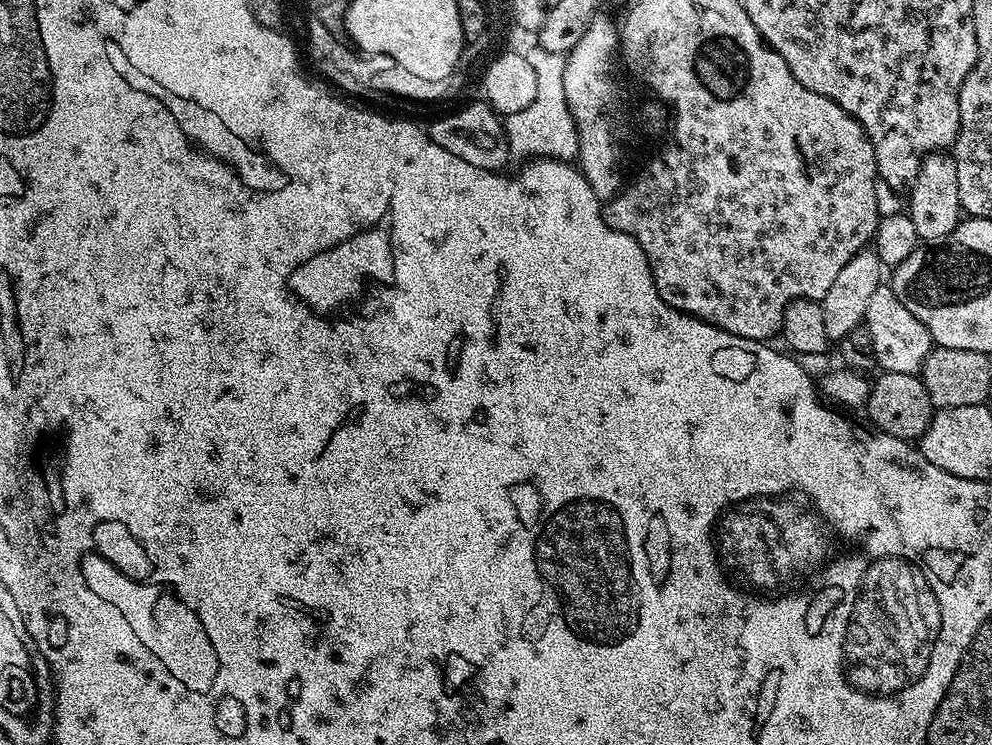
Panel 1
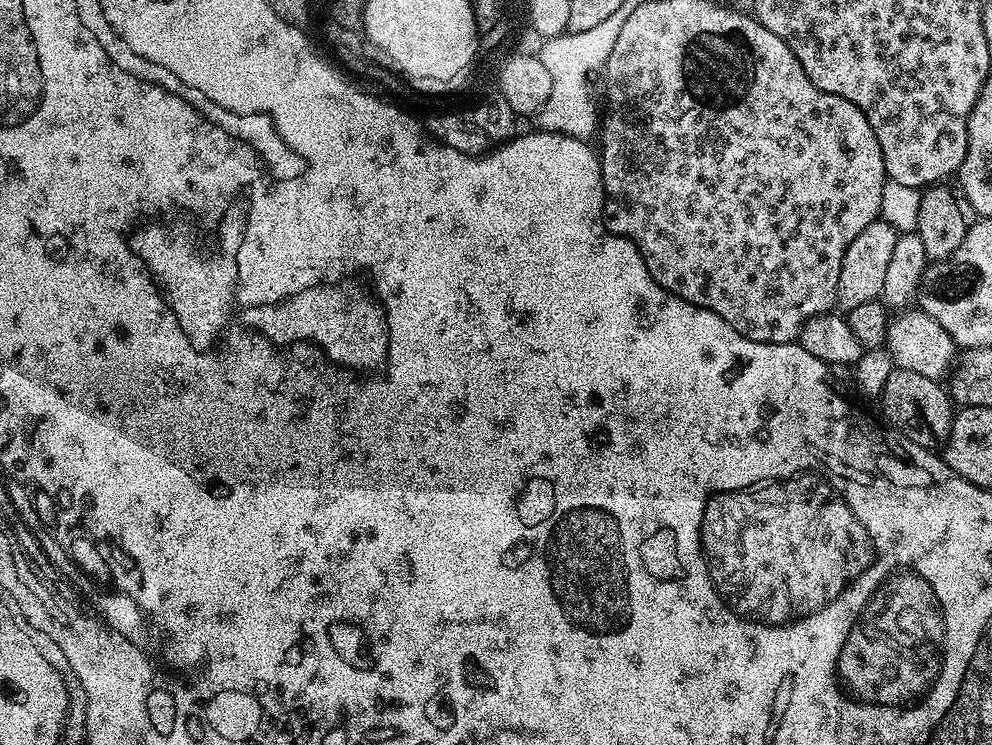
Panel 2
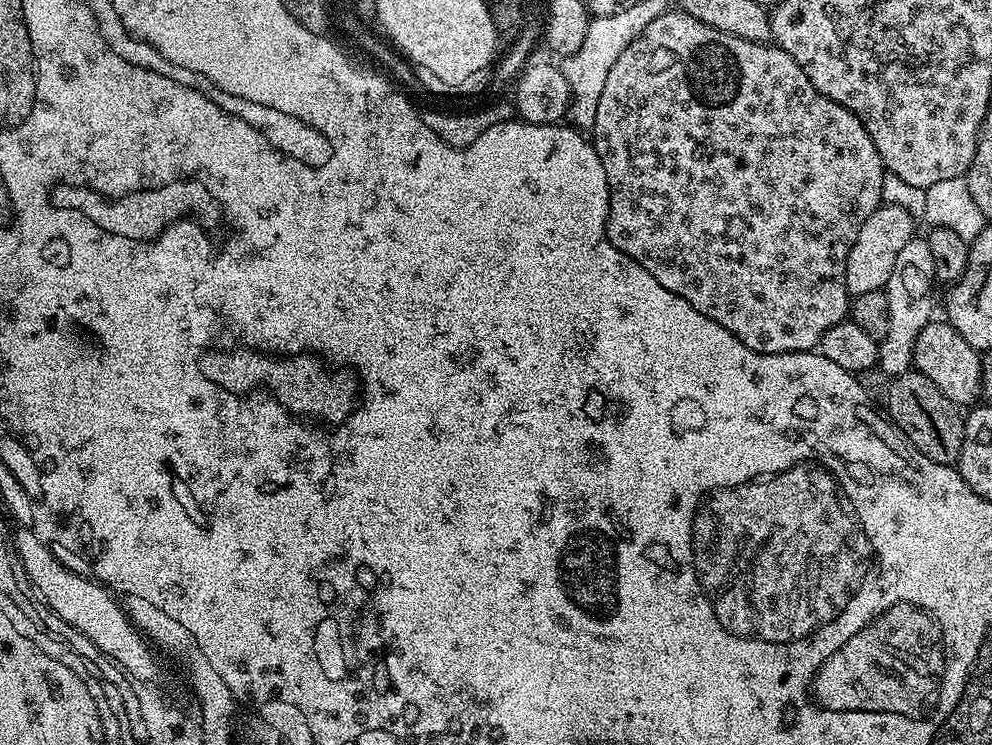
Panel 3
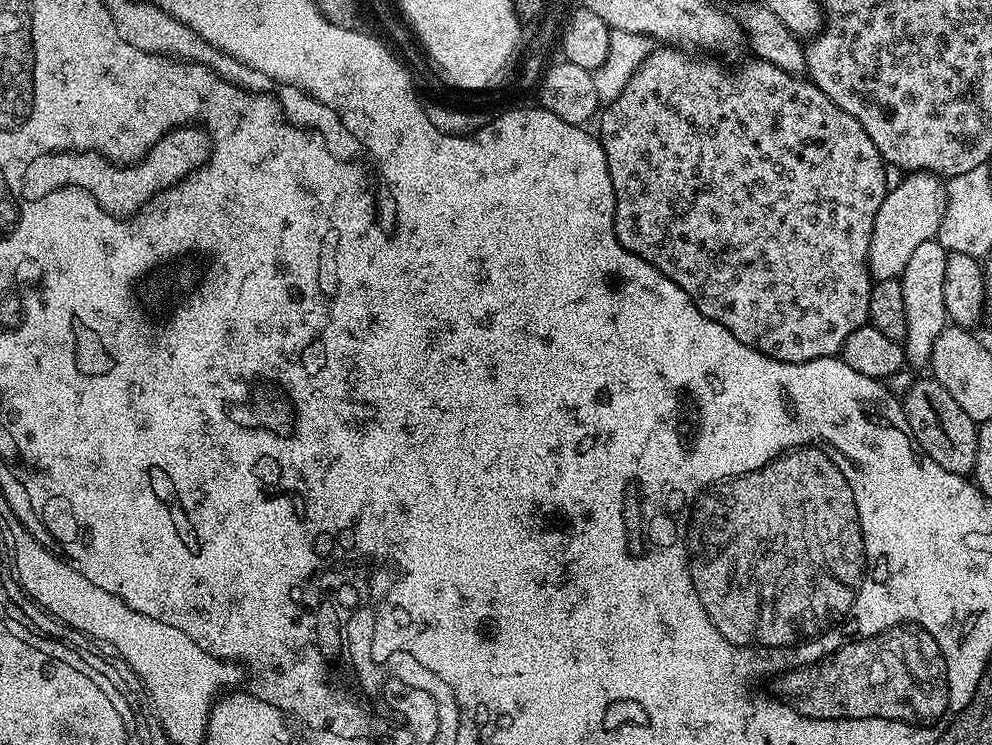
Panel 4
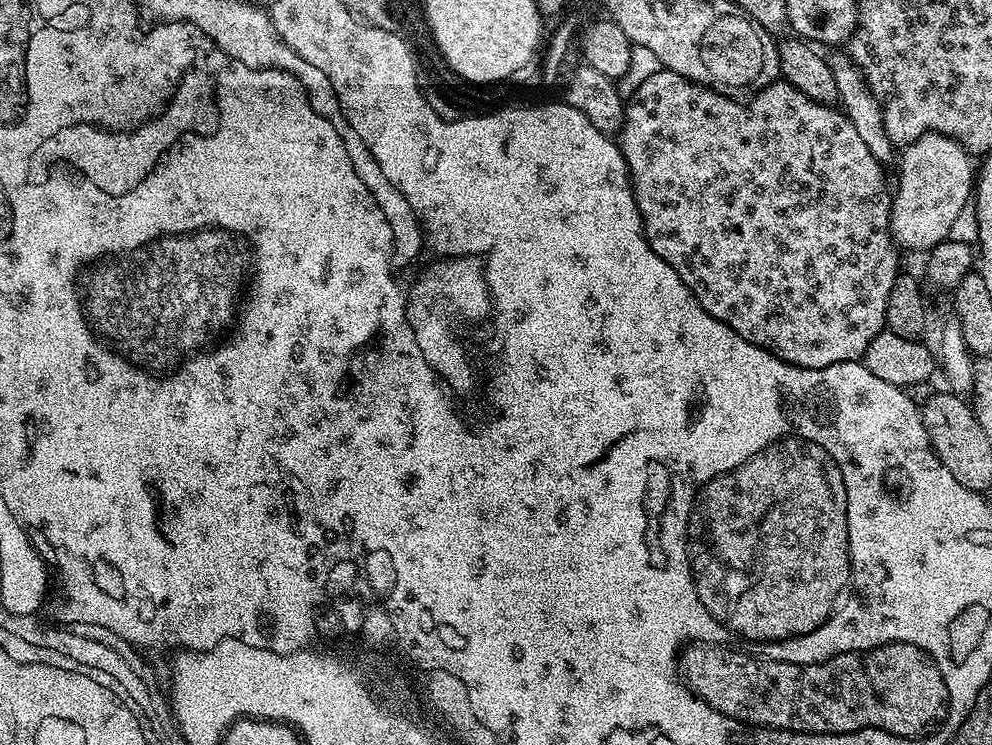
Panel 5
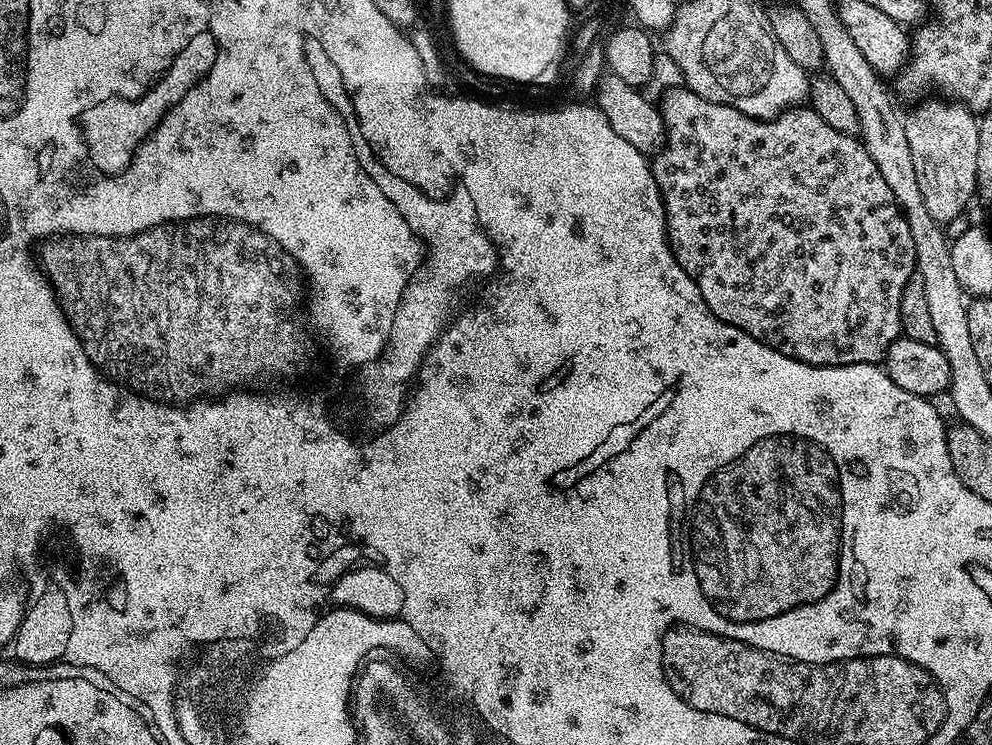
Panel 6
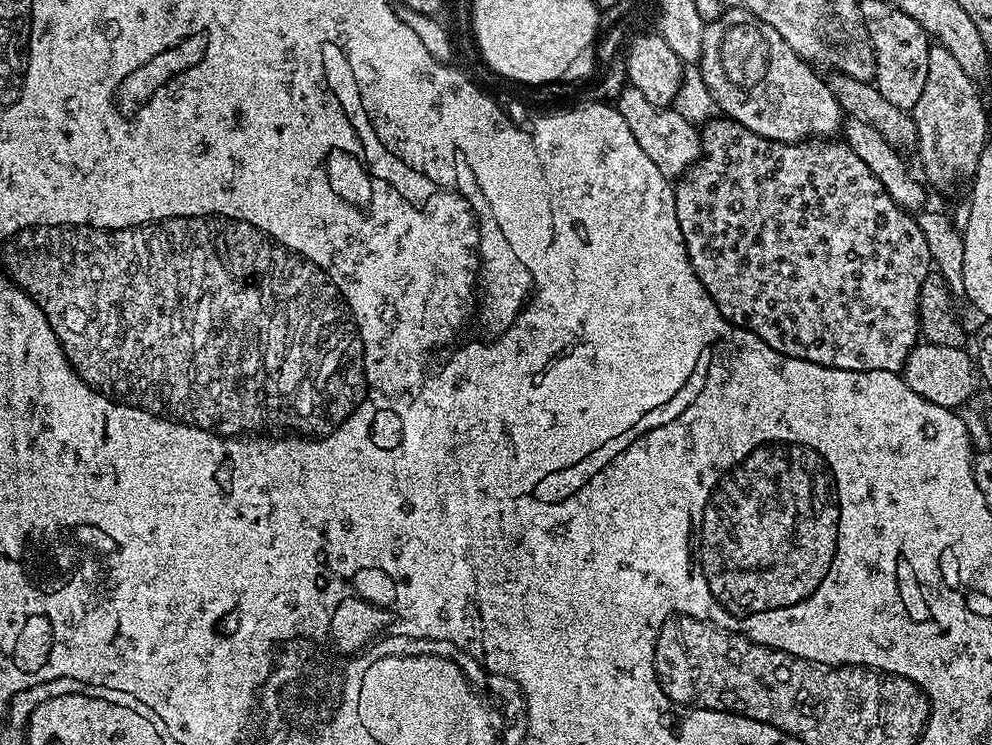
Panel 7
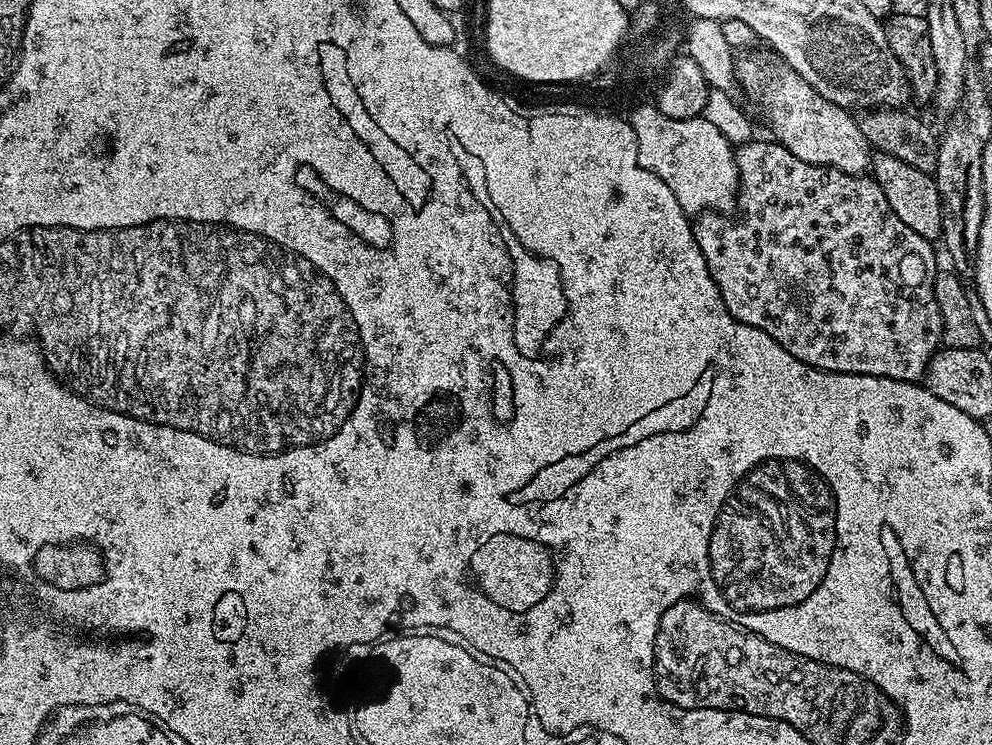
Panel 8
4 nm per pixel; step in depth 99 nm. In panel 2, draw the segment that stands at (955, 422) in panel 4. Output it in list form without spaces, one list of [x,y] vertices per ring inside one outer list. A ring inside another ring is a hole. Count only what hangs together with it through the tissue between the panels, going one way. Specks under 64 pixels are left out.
[[[893,367],[890,378],[886,378],[886,386],[880,391],[878,403],[885,418],[892,423],[891,427],[902,433],[910,442],[929,450],[939,449],[948,443],[954,401],[941,381],[914,374],[914,370]]]

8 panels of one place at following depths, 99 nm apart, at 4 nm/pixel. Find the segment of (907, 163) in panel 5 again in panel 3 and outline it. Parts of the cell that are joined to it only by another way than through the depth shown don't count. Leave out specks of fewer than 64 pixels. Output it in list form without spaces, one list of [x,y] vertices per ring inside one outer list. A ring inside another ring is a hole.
[[[887,204],[876,208],[874,214],[866,218],[846,260],[846,286],[853,297],[887,289],[890,270],[894,270],[902,246],[914,239],[911,214],[896,204]]]

